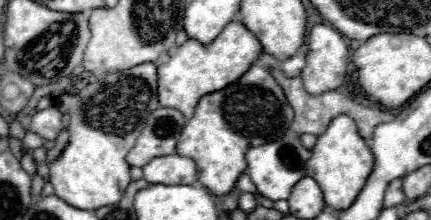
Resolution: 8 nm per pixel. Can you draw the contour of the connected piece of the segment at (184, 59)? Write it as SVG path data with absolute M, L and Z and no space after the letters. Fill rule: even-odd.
M230 22L212 44L196 44L196 40L186 40L174 56L158 66L158 98L160 106L174 108L186 118L194 116L198 100L210 92L222 90L228 84L234 84L262 54L262 46L246 30L242 22Z

